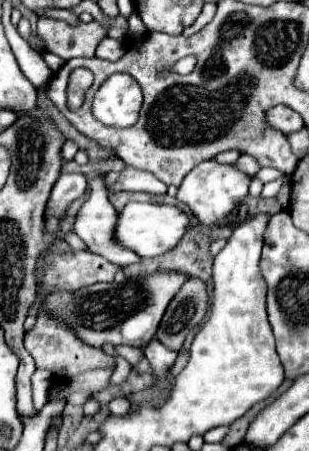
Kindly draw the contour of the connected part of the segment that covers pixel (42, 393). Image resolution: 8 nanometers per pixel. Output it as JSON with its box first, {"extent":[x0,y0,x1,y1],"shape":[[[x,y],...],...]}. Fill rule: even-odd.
{"extent":[32,370,50,410],"shape":[[[36,370],[32,374],[32,396],[34,396],[34,408],[42,410],[42,406],[48,402],[50,392],[50,372],[48,370]]]}

